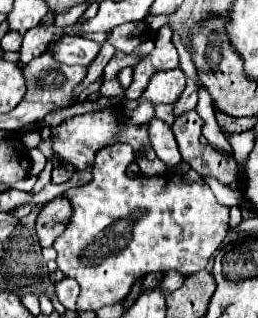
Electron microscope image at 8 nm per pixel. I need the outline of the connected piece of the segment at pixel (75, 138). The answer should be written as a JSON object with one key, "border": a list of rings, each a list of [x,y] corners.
{"border":[[[105,109],[105,111],[97,111],[97,113],[85,113],[85,115],[77,115],[71,117],[67,121],[63,121],[61,125],[53,127],[51,137],[55,139],[53,143],[53,151],[59,159],[69,161],[75,165],[75,169],[85,169],[87,165],[93,165],[95,153],[111,143],[115,143],[115,135],[121,133],[121,143],[129,143],[135,153],[139,153],[141,147],[149,147],[149,137],[147,137],[147,125],[133,125],[127,127],[125,121],[119,117],[119,113],[115,109]]]}

